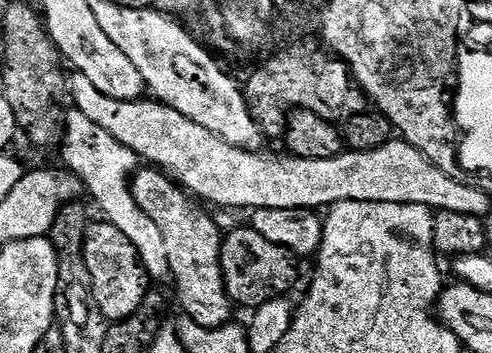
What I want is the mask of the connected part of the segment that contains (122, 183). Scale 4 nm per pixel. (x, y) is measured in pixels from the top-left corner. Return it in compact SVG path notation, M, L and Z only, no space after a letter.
M70 108L64 116L64 128L61 144L61 153L70 172L79 178L82 186L87 189L98 207L105 213L104 218L127 235L127 229L123 229L123 221L131 217L131 225L143 225L143 229L155 229L155 245L143 253L143 245L135 241L135 237L129 237L129 241L136 249L137 256L146 272L157 275L166 270L167 260L165 259L165 243L162 242L161 231L155 226L153 219L145 215L136 205L132 197L129 178L132 176L139 165L139 158L131 148L125 147L123 143L118 143L113 135L110 135L103 127L94 123L93 120L86 118L79 109Z

